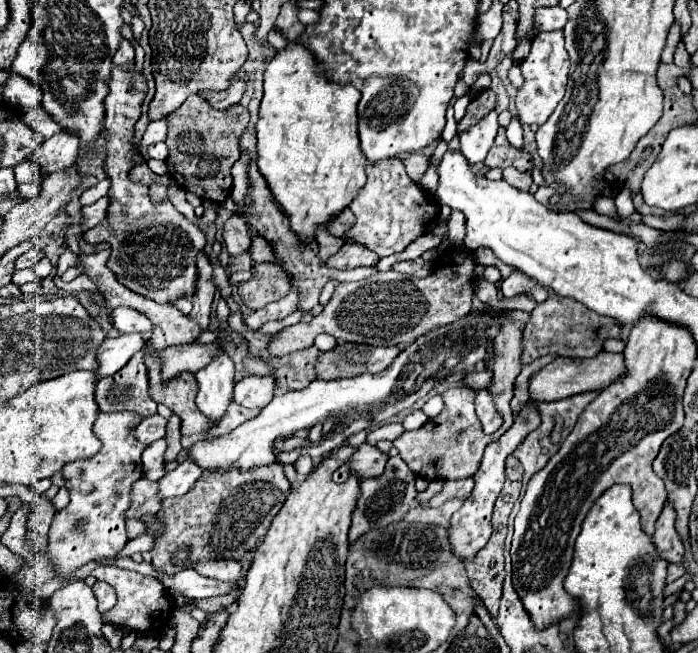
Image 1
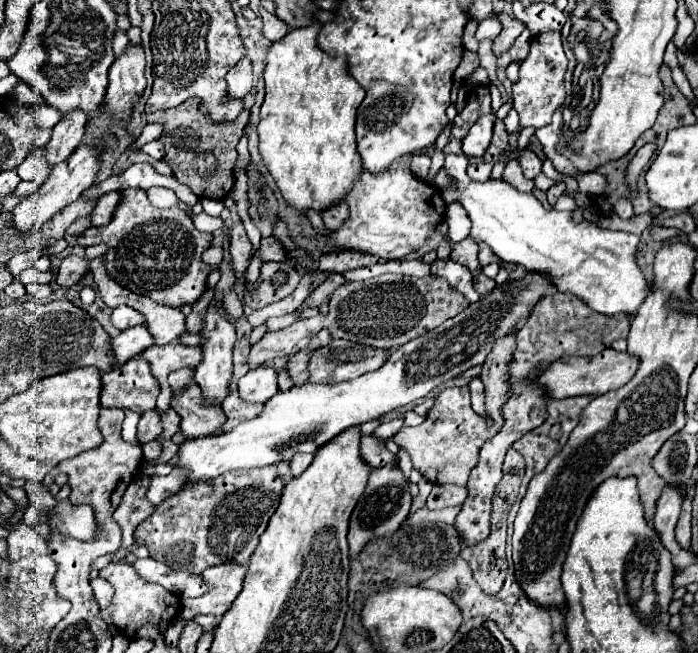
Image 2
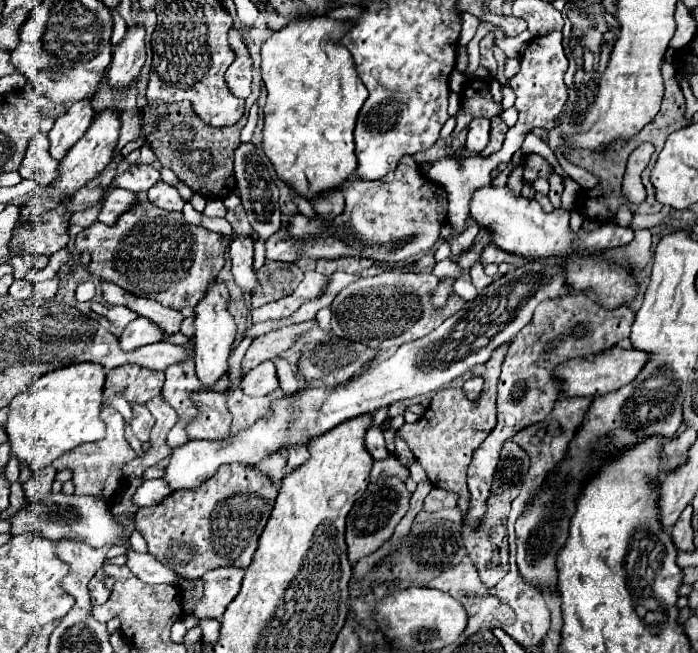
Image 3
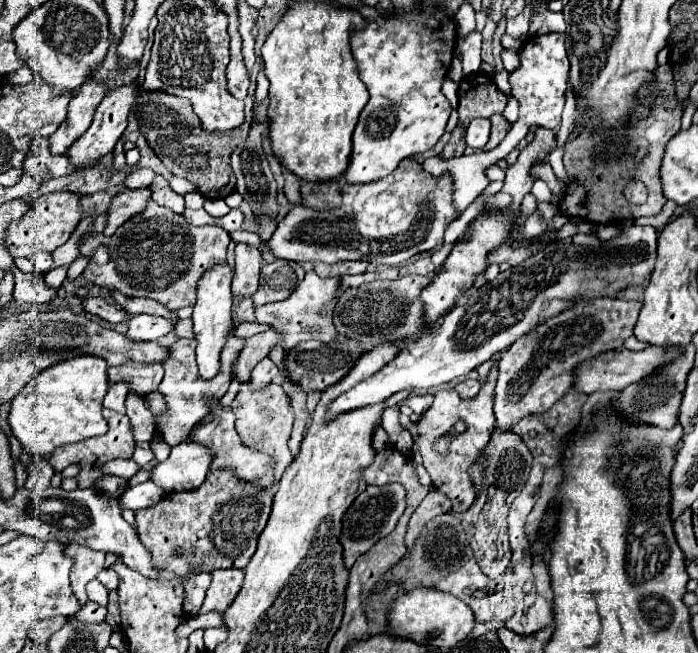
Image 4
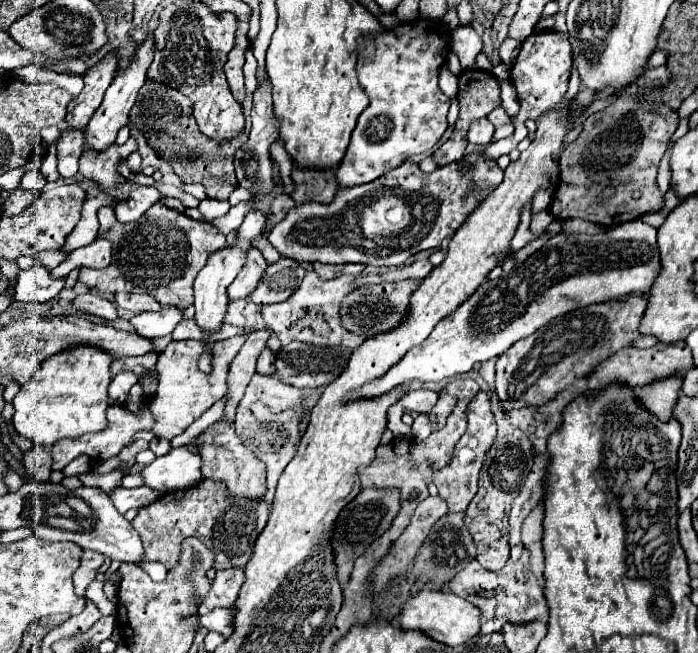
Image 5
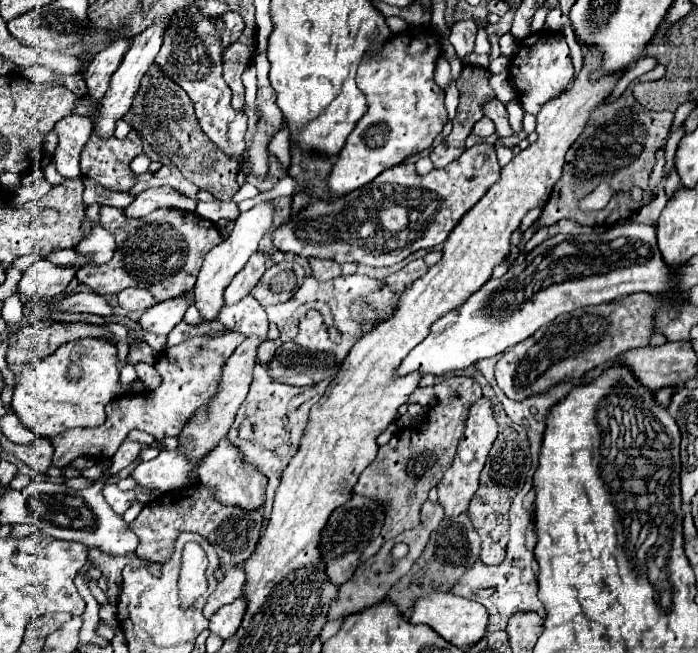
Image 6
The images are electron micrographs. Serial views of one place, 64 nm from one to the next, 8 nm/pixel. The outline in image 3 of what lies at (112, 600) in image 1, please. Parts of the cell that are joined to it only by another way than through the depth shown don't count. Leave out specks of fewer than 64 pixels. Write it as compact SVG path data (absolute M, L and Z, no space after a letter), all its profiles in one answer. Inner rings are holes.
M94 576L88 583L88 589L90 591L91 602L96 605L105 604L111 595L111 591L105 586L104 582Z

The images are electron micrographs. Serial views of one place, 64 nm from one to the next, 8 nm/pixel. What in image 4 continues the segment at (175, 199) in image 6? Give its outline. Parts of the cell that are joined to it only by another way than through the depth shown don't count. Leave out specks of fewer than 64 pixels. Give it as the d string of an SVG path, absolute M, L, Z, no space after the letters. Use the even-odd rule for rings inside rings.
M138 188L138 190L124 190L120 196L116 196L108 208L108 226L104 230L106 236L114 234L116 228L120 228L124 222L134 218L134 214L142 214L144 206L152 200L150 188Z

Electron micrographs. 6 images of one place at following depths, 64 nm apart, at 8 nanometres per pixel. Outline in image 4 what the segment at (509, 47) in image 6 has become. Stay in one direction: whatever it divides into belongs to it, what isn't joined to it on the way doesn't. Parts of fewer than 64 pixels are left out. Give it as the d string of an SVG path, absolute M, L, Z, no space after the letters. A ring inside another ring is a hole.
M503 49L501 58L506 71L512 73L520 64L519 55L513 50Z

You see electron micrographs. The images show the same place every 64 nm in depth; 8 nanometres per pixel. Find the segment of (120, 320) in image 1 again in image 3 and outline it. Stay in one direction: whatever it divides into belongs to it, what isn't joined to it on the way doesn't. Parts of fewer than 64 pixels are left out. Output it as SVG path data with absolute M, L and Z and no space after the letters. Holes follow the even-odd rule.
M92 302L90 308L92 308L96 314L108 318L114 326L122 326L122 328L138 316L136 312L132 312L132 310L124 308L124 306L104 306L104 304L100 304L100 302Z

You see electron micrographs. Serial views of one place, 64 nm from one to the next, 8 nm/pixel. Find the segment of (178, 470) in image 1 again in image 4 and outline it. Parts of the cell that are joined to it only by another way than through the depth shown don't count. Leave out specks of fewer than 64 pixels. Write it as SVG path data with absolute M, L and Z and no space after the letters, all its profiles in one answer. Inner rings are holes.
M150 480L144 482L144 484L138 484L138 486L132 486L132 488L126 488L118 502L120 502L120 510L138 510L138 508L148 508L148 506L154 506L156 502L160 502L164 496L164 490L156 484L152 484Z

